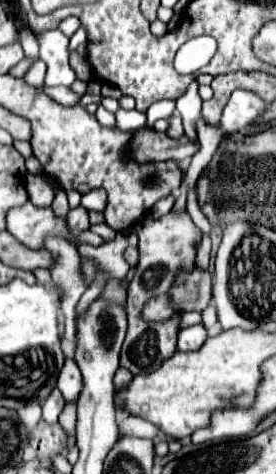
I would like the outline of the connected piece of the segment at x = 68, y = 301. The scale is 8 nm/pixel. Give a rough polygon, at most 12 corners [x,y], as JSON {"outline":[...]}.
{"outline":[[47,237],[55,285],[65,291],[61,309],[75,315],[85,291],[77,247]]}

